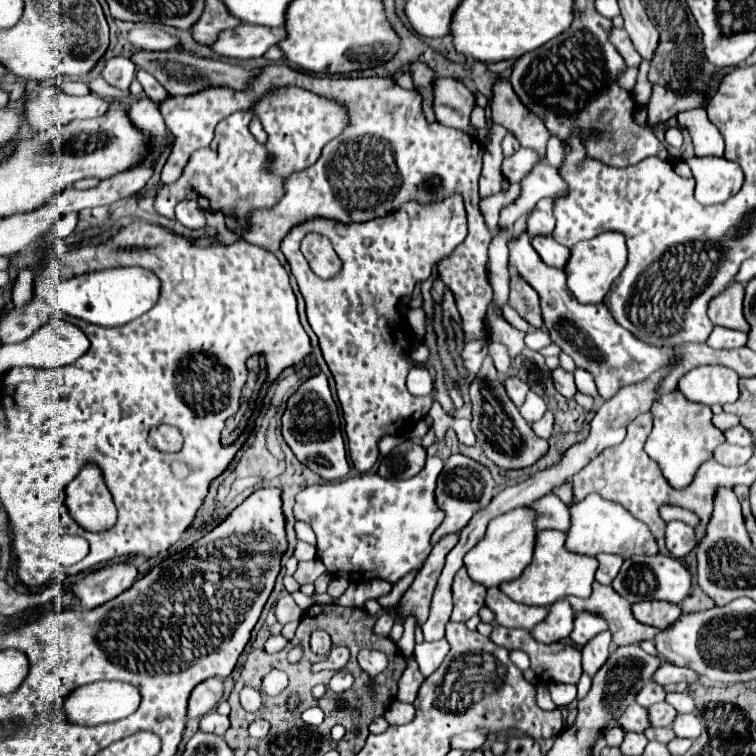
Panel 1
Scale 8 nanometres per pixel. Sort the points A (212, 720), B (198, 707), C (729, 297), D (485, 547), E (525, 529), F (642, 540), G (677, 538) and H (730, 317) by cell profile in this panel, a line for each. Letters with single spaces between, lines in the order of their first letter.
A
B
C H
D E
F
G

